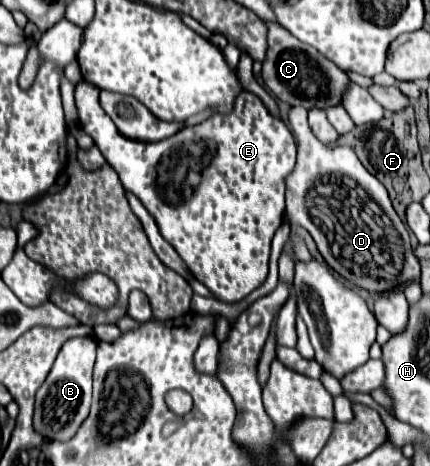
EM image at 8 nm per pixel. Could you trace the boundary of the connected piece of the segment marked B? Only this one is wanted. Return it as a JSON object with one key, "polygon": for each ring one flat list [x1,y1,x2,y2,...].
{"polygon":[[91,337,69,339,61,347,47,379,35,393,33,427,47,441,69,441,77,433,79,425,87,419,91,407,91,373,95,363,95,347,97,343]]}

